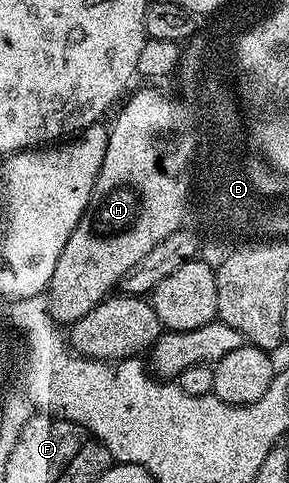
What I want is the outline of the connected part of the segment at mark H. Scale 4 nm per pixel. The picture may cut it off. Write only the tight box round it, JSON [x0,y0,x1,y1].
[48,86,194,325]

